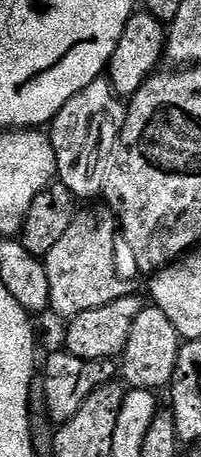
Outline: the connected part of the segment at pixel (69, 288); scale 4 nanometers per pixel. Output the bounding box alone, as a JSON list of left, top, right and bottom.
[43,209,130,319]

